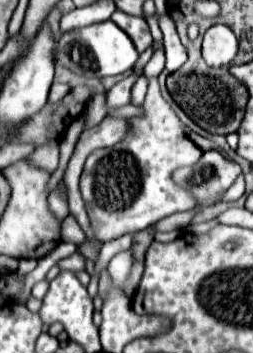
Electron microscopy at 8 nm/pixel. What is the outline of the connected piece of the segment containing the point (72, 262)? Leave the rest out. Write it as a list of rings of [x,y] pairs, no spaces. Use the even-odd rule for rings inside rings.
[[[79,251],[73,253],[71,257],[59,261],[57,265],[59,265],[59,269],[71,269],[71,271],[81,271],[81,269],[85,269],[85,261],[83,261],[83,255],[81,255]]]

